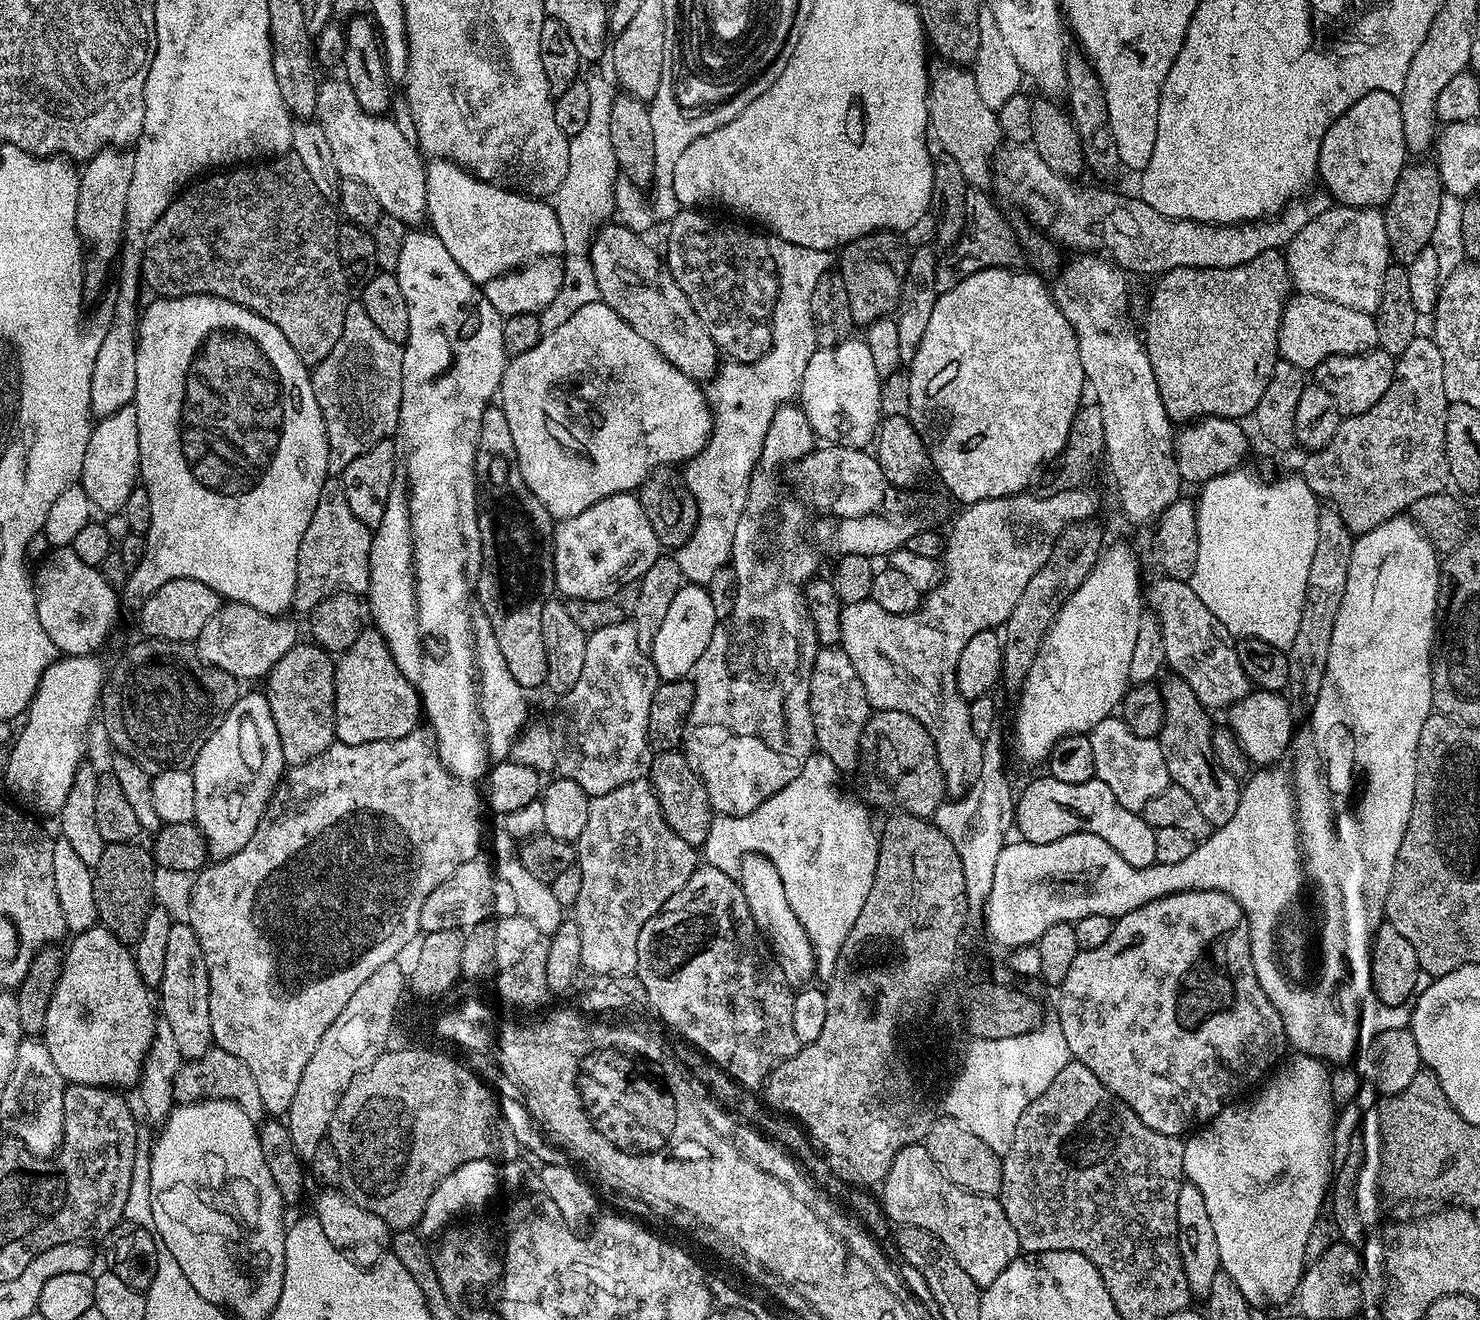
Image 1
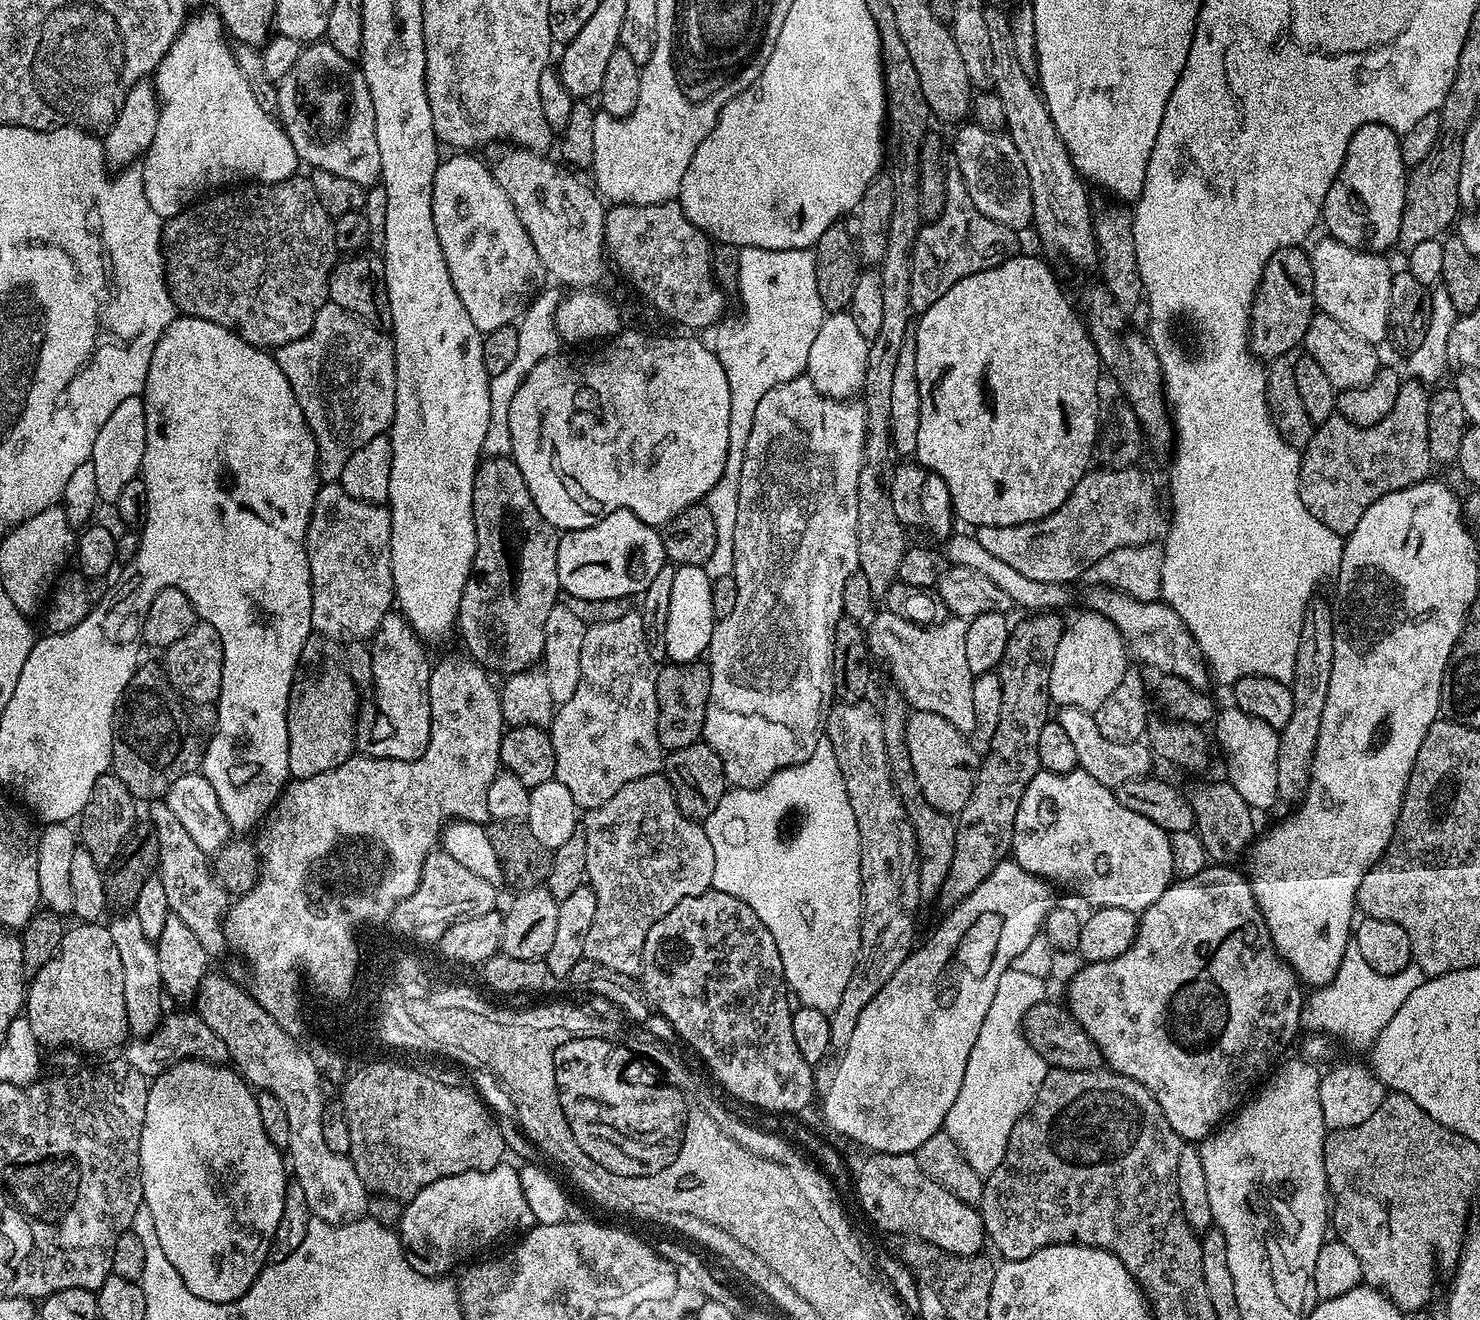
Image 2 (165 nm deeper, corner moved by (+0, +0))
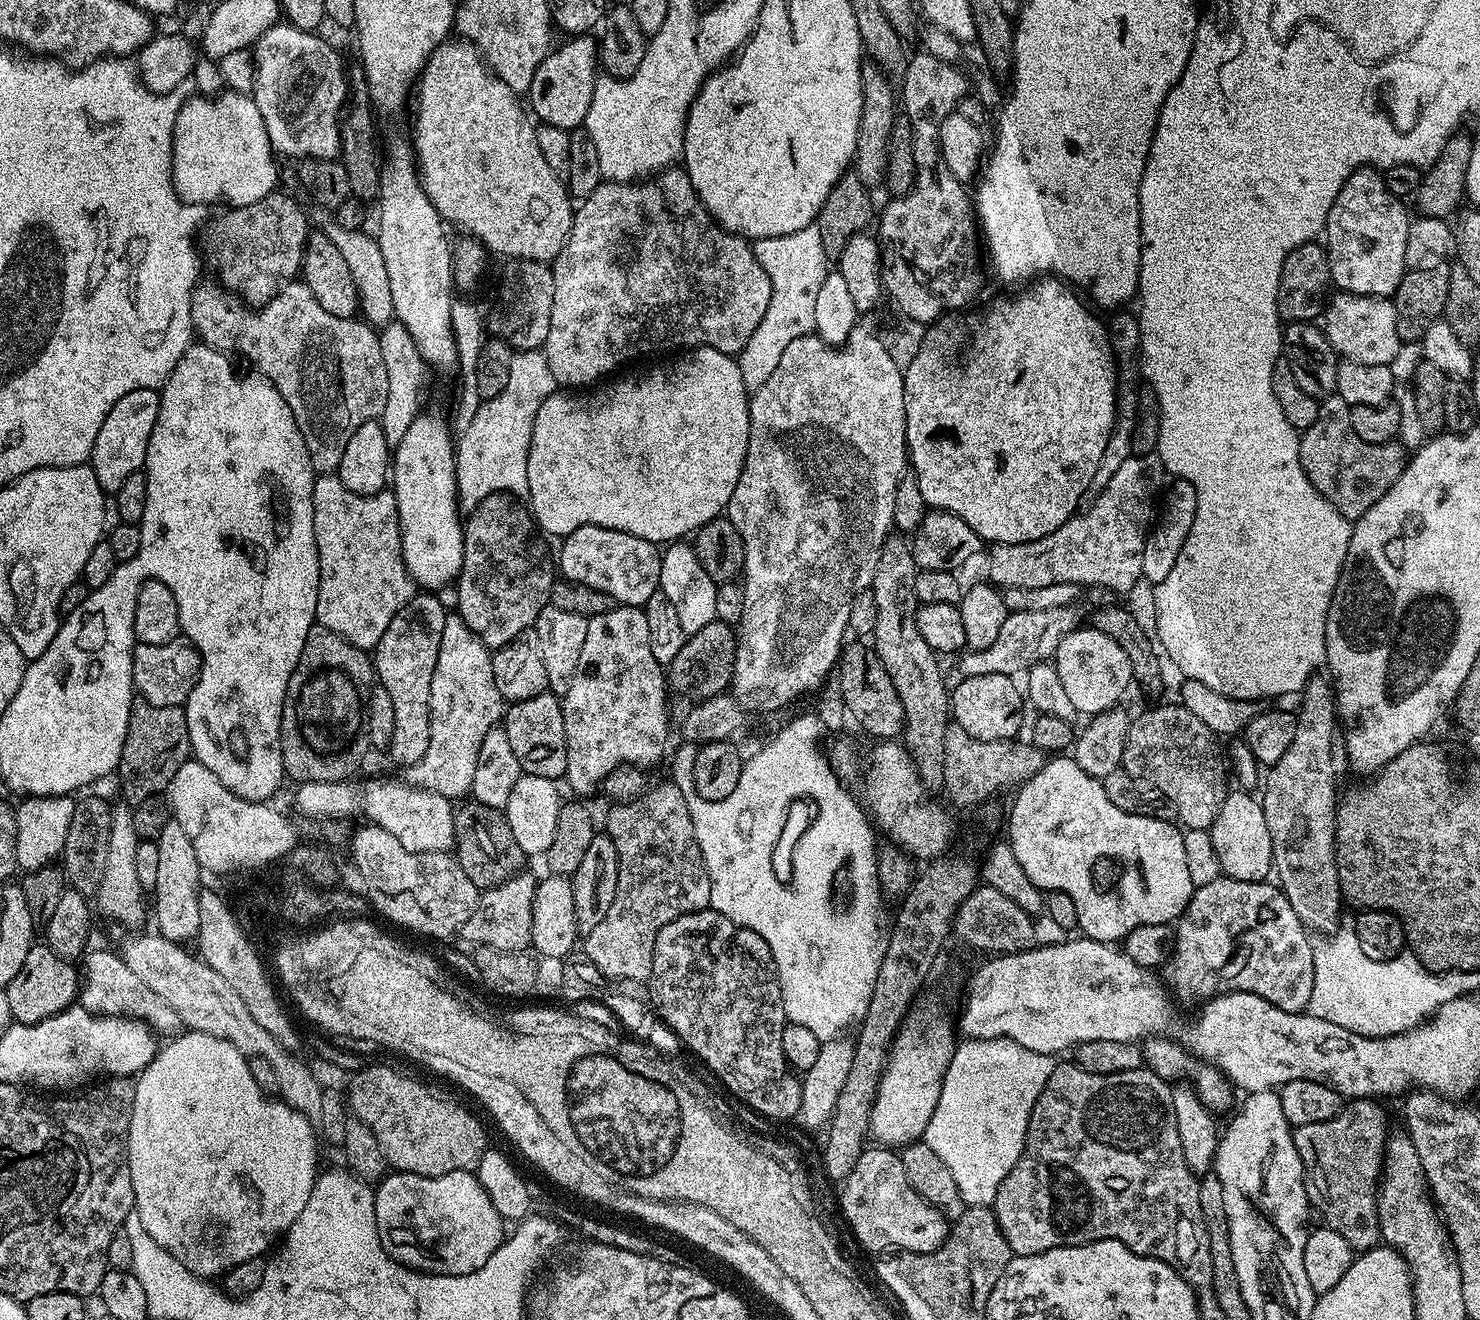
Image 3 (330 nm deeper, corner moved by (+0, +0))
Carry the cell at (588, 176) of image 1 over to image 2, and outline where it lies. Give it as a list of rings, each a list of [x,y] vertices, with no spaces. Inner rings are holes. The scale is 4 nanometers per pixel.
[[[551,286],[543,292],[537,291],[530,303],[525,307],[518,323],[518,350],[514,353],[514,362],[504,373],[491,377],[488,381],[490,386],[490,426],[486,426],[486,438],[484,439],[483,455],[511,457],[512,443],[510,442],[510,402],[514,402],[514,394],[518,394],[518,386],[542,362],[547,356],[555,356],[561,351],[562,341],[556,329],[556,315],[562,299],[559,287]]]

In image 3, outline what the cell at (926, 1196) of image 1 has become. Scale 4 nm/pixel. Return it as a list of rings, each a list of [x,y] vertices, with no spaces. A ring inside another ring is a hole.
[[[868,1146],[842,1181],[840,1212],[852,1236],[872,1254],[889,1250],[933,1252],[948,1236],[949,1217],[939,1212],[910,1186],[900,1152],[888,1146]]]

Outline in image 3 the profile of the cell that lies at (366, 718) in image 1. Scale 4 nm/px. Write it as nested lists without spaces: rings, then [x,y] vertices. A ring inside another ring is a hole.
[[[413,594],[410,602],[394,614],[374,649],[375,679],[394,702],[394,736],[387,755],[399,766],[418,762],[426,754],[426,746],[430,746],[430,682],[438,662],[438,646],[442,646],[442,626],[446,626],[450,614],[436,596],[439,595]]]

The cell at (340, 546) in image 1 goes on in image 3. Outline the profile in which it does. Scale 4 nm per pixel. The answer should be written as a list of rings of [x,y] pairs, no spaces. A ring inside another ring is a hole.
[[[320,474],[312,501],[320,567],[316,623],[354,646],[375,649],[394,614],[414,594],[414,581],[402,556],[396,494],[391,490],[369,496],[354,494],[342,486],[339,475]]]

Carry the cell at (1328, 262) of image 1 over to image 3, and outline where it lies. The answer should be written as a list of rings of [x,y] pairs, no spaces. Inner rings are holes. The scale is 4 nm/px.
[[[1337,291],[1322,313],[1322,327],[1337,357],[1366,366],[1391,365],[1402,348],[1395,303],[1383,296],[1359,296]]]

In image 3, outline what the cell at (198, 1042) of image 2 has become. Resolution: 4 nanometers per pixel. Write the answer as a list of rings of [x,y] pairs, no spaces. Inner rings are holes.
[[[100,948],[97,952],[90,954],[88,952],[82,962],[84,962],[84,968],[82,964],[82,983],[78,993],[79,1007],[85,1008],[87,1012],[95,1012],[98,1016],[127,1016],[134,1020],[143,1020],[156,1034],[161,1034],[160,1032],[176,1034],[181,1031],[182,1025],[174,1006],[170,1006],[166,998],[154,994],[154,990],[150,990],[150,986],[146,986],[146,982],[142,982],[142,978],[138,978],[138,974],[130,970],[130,966],[126,966],[123,955],[119,951],[107,952],[106,949]]]

